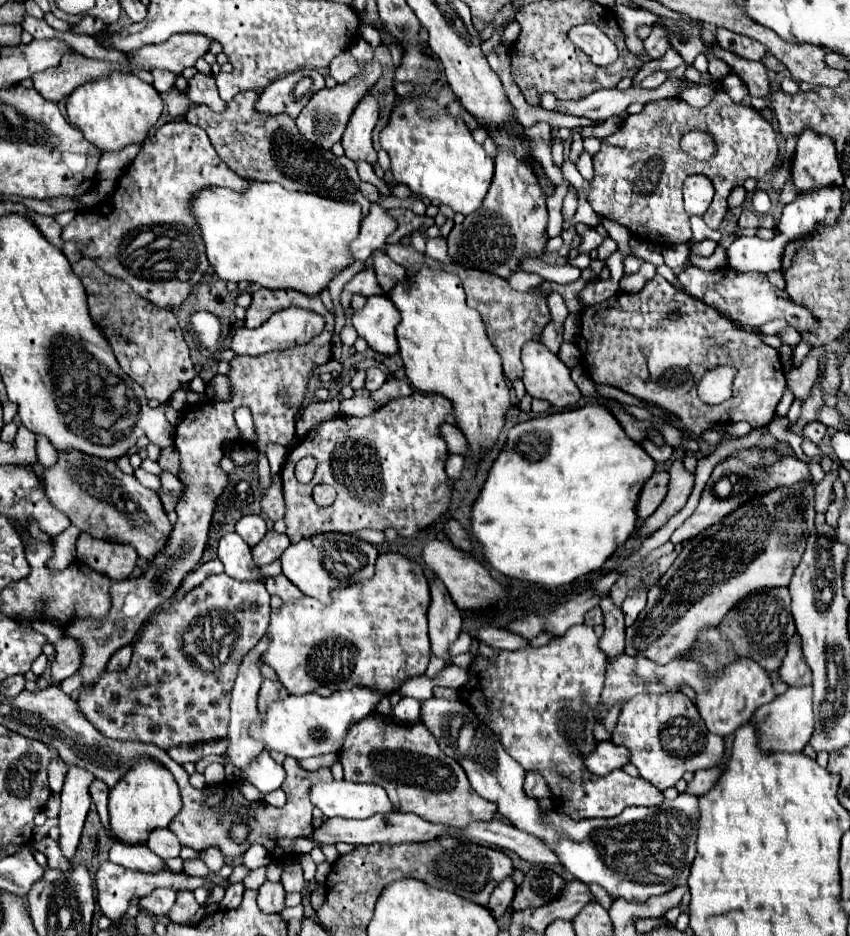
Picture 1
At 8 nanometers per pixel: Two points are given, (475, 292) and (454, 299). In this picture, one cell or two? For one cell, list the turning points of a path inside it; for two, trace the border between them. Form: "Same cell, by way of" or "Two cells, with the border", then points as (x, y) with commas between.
Two cells, with the border (428, 262), (431, 267), (444, 269), (460, 278), (465, 290), (468, 306), (480, 313), (486, 334), (496, 352), (500, 354), (503, 367)

